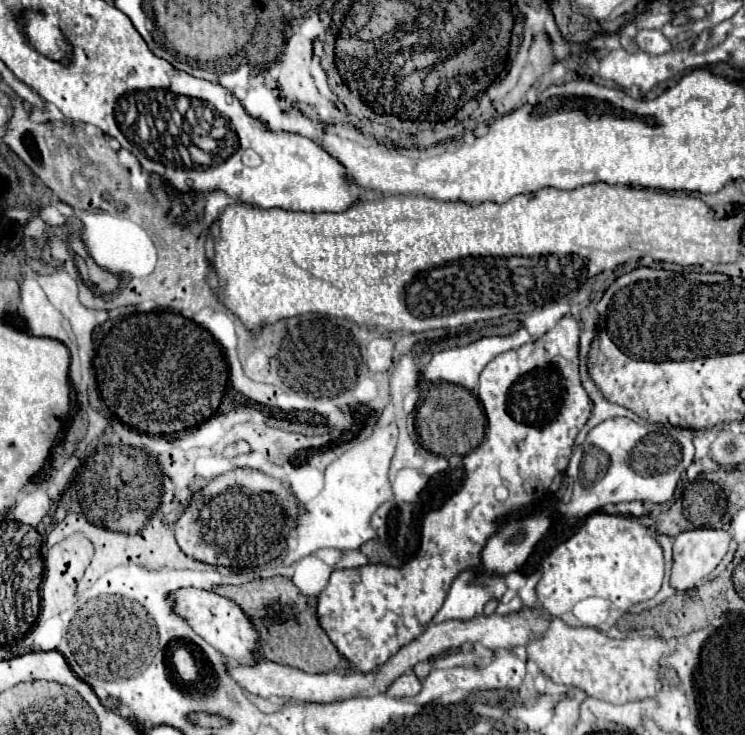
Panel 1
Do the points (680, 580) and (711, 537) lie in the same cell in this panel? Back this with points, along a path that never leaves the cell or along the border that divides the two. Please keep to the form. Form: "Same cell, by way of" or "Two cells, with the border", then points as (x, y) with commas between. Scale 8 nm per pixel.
Same cell, by way of (694, 561)

